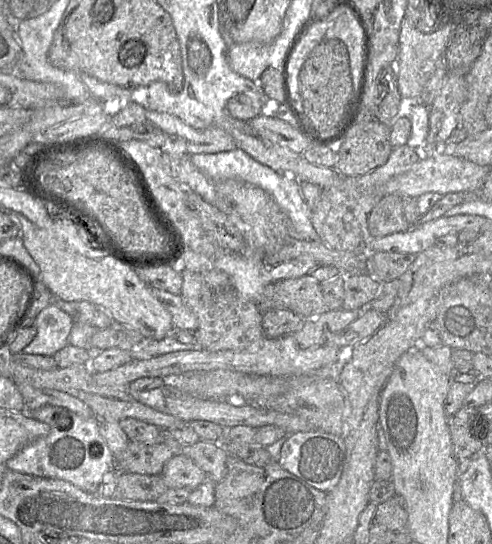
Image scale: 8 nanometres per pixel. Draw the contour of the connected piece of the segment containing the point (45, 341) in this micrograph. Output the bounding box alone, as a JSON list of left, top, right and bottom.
[22,304,73,356]

